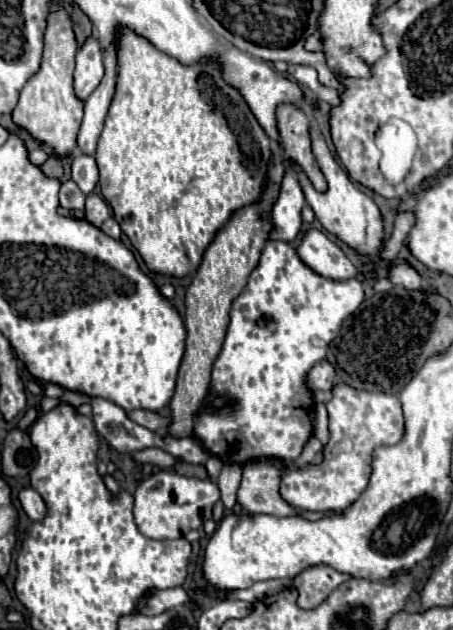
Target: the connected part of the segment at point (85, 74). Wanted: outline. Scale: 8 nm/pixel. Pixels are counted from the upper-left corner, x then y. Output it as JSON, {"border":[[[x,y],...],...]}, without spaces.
{"border":[[[89,38],[77,50],[77,68],[75,68],[75,94],[81,102],[85,102],[91,92],[101,84],[105,76],[103,66],[103,50],[97,38]]]}

